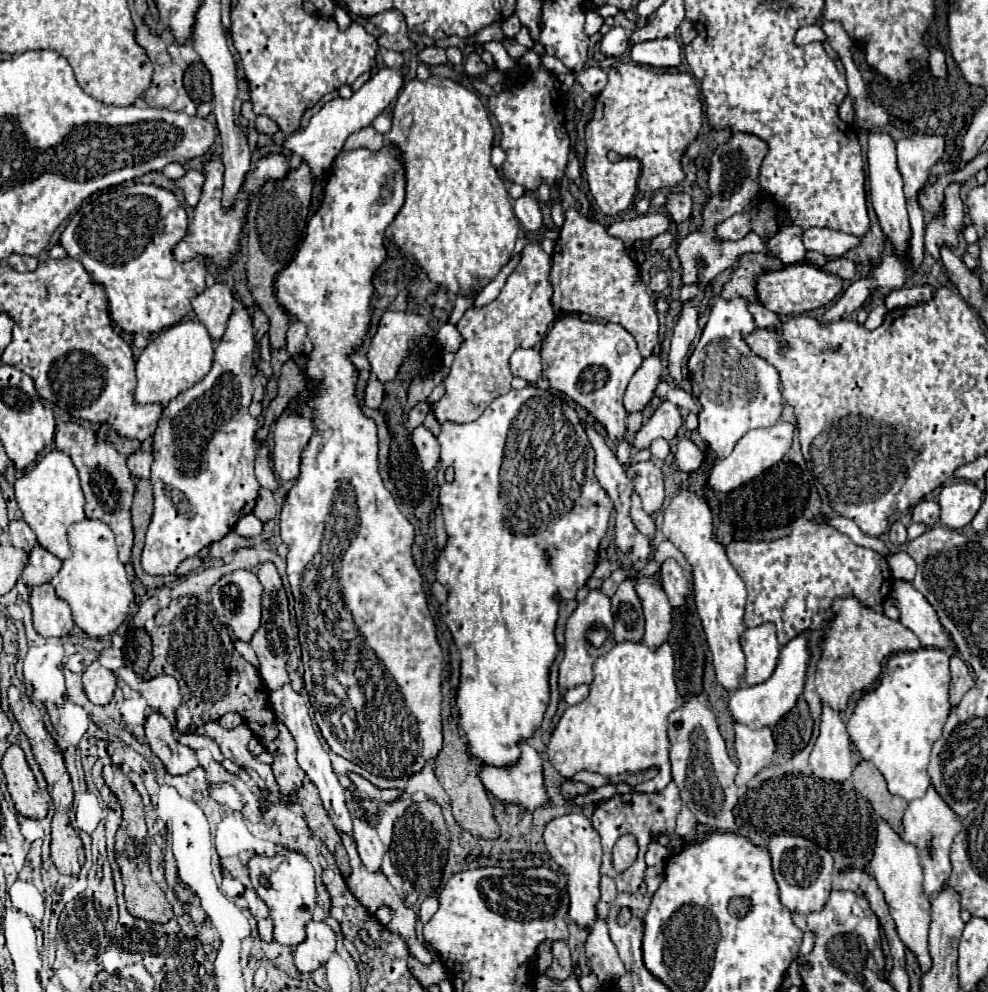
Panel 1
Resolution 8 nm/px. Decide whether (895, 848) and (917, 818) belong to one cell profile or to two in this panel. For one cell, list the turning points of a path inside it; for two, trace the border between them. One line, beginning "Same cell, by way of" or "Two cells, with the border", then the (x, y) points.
Two cells, with the border (901, 835), (905, 842), (913, 844), (918, 850), (918, 859), (924, 872), (923, 892), (929, 897)

